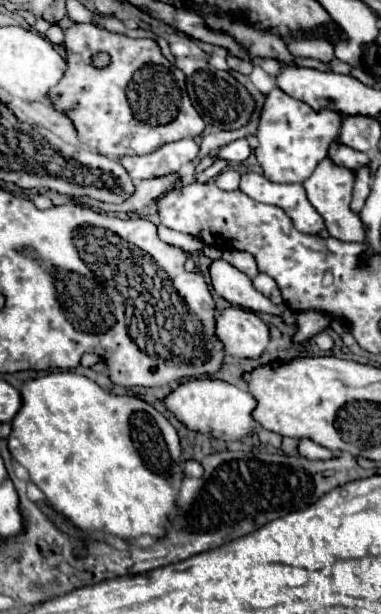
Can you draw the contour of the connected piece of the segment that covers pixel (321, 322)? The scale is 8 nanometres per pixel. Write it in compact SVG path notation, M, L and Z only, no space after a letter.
M298 312L298 332L294 336L294 342L306 342L310 340L314 334L322 332L328 324L330 324L330 316L322 314L322 312Z

